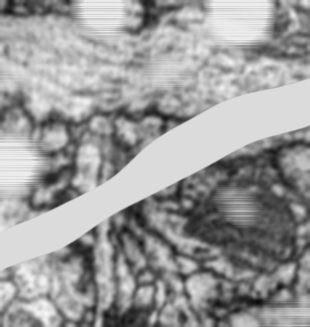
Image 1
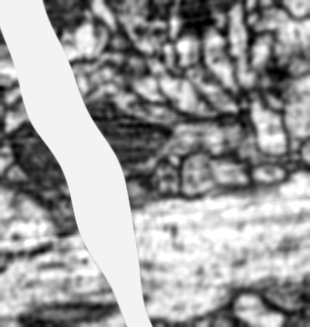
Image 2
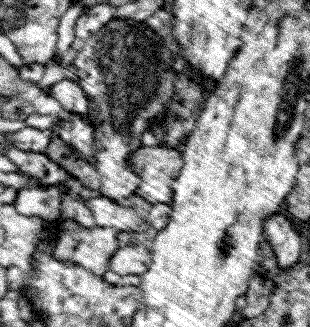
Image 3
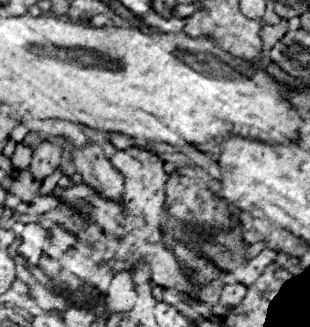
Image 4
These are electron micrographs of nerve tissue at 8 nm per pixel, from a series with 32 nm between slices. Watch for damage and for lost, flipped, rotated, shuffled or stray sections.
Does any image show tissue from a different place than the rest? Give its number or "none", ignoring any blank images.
none

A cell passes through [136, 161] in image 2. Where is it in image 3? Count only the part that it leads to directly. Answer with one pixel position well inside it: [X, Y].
[127, 72]

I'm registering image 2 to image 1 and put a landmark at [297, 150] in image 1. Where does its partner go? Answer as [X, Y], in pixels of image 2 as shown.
[31, 244]

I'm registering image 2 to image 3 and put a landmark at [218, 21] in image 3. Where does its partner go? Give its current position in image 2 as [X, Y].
[9, 229]

